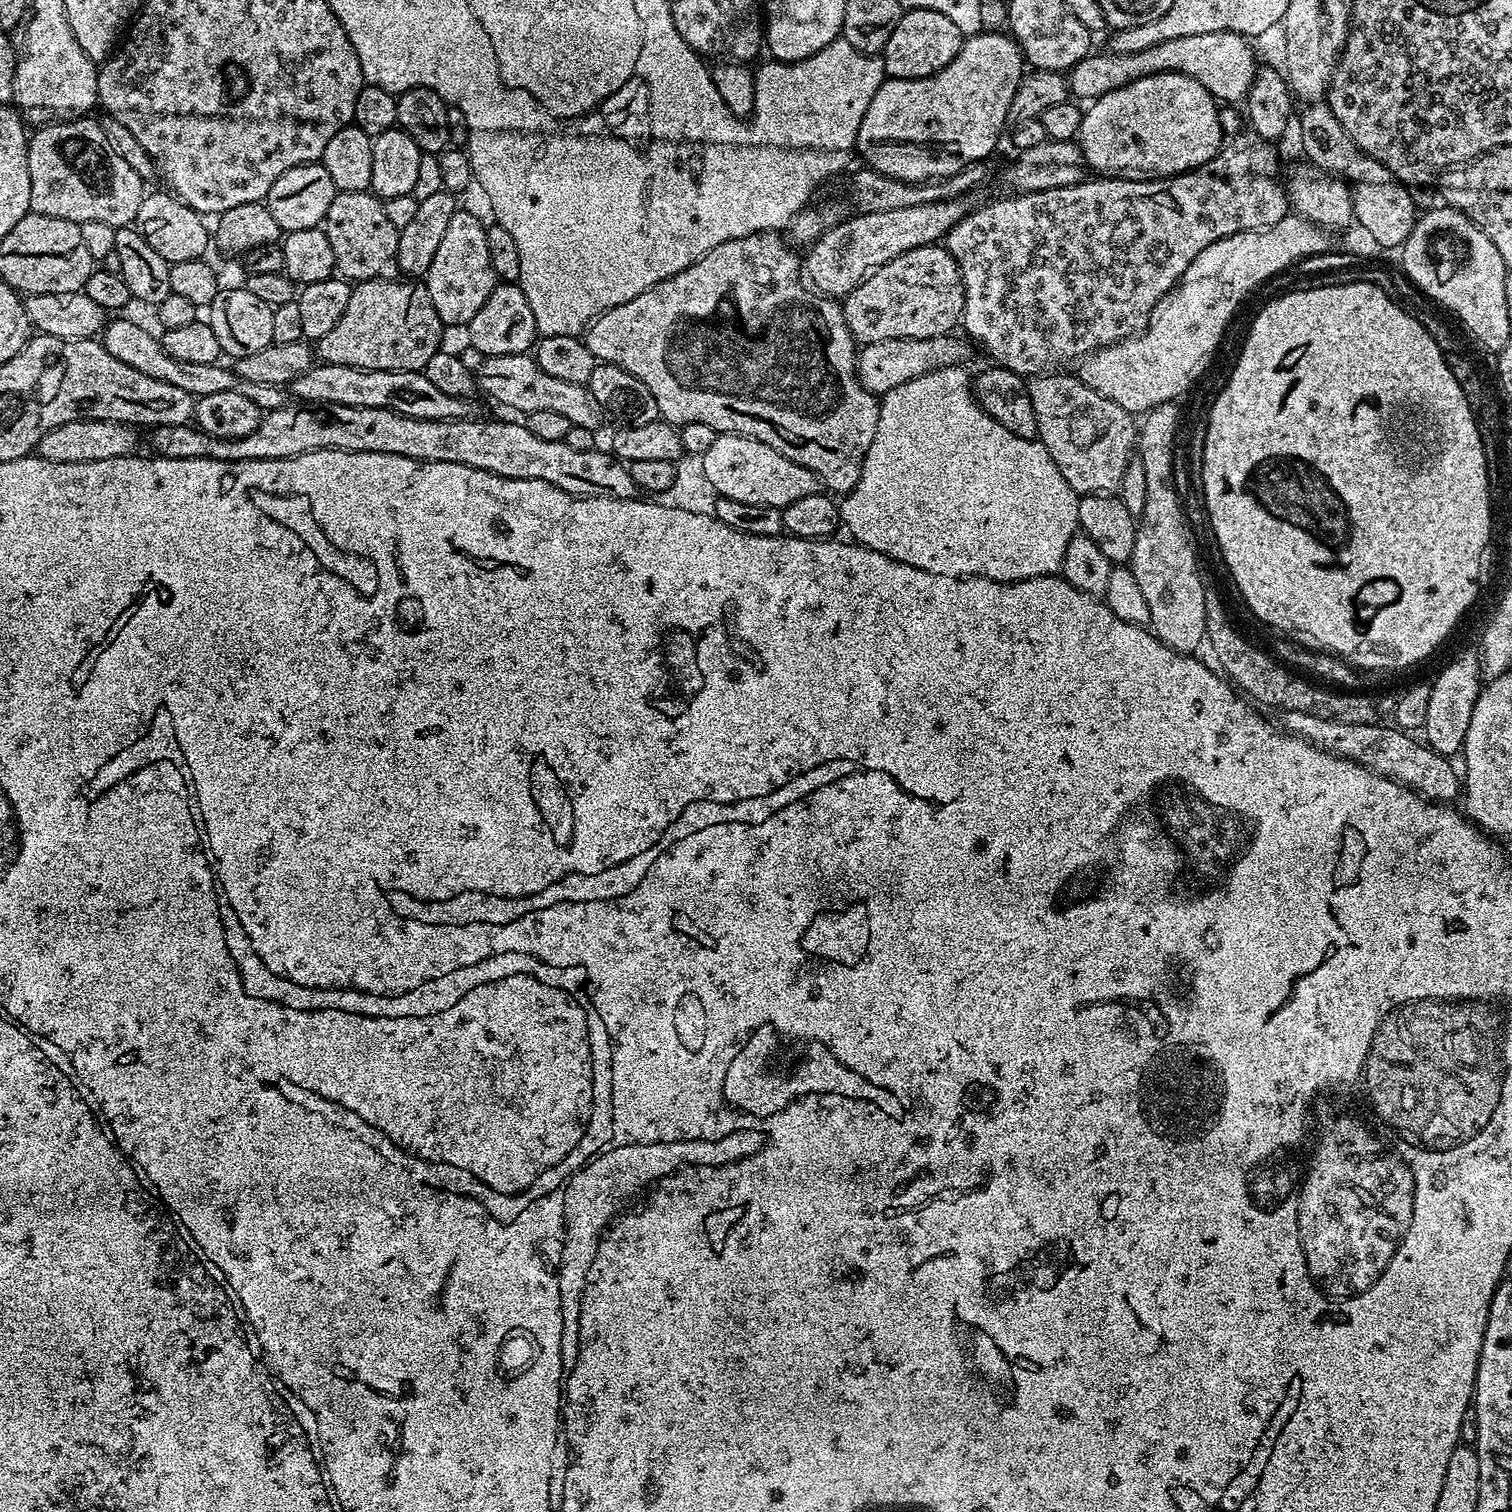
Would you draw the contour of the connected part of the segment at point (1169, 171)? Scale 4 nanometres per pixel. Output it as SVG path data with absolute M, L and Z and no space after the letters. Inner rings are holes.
M1159 72L1130 80L1118 90L1087 105L1080 123L1078 143L1085 165L1096 174L1139 174L1144 178L1167 178L1191 172L1215 158L1222 147L1220 112L1217 101L1194 78L1181 72Z

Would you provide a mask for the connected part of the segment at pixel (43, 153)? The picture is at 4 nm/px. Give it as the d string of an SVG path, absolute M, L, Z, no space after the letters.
M94 118L61 120L55 124L37 127L28 142L28 165L30 166L30 209L50 218L62 218L75 224L106 222L122 228L131 225L146 195L146 181L126 163L126 158L110 146L110 138L102 130L100 120Z

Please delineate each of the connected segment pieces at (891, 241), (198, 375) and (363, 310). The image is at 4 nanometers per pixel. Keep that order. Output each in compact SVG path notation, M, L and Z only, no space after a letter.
M971 195L959 196L942 202L926 202L922 206L906 206L903 210L885 210L879 214L852 214L841 224L828 226L825 232L810 244L808 256L803 259L802 272L807 283L817 293L833 298L845 298L868 276L892 259L918 247L943 241L963 216L973 211Z
M112 318L107 321L106 327L102 332L102 343L104 348L110 354L114 354L114 358L118 358L118 362L126 362L126 366L134 366L134 370L142 370L142 374L150 374L150 378L158 378L170 382L174 386L179 386L181 390L186 390L186 394L190 394L193 398L199 398L206 394L222 394L223 392L237 392L242 394L242 398L250 398L250 402L254 402L262 410L270 408L280 408L286 402L286 392L281 386L265 386L259 382L246 382L237 376L235 371L223 368L223 363L207 364L206 362L178 362L174 358L170 358L170 354L166 354L163 343L159 339L156 340L143 328L140 324L135 324L132 320L116 320L120 318Z
M404 278L384 279L361 280L353 287L346 314L338 318L338 323L325 336L315 341L314 356L319 363L354 366L362 370L423 372L426 362L430 362L430 358L434 358L434 354L441 351L440 335L446 332L446 326L438 318L438 312L430 302L427 287L423 283L412 283Z

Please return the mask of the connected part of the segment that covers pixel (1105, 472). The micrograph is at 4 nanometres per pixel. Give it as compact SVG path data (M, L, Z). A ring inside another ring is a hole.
M1062 373L1038 374L1027 383L1037 437L1077 495L1117 491L1138 440L1135 417L1116 402L1091 390L1077 375Z

